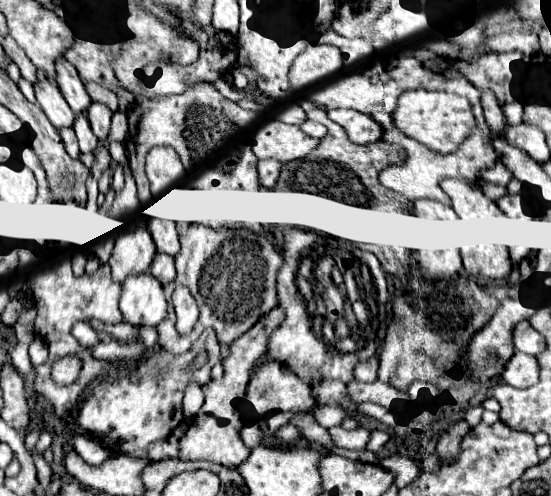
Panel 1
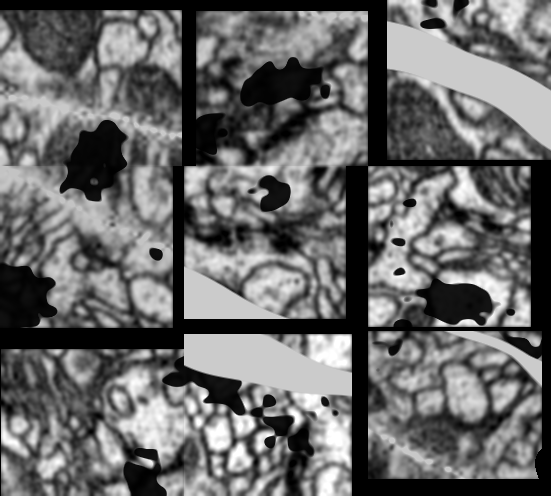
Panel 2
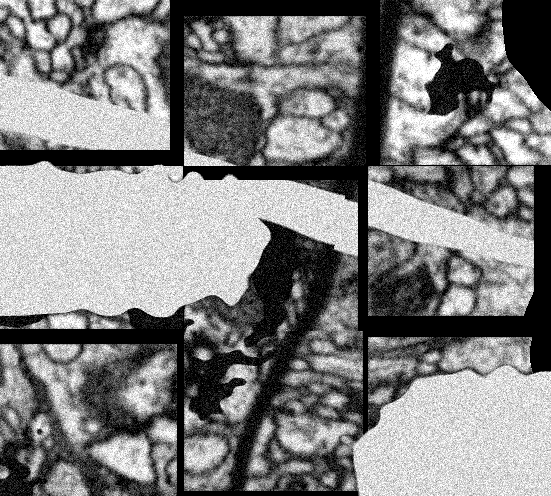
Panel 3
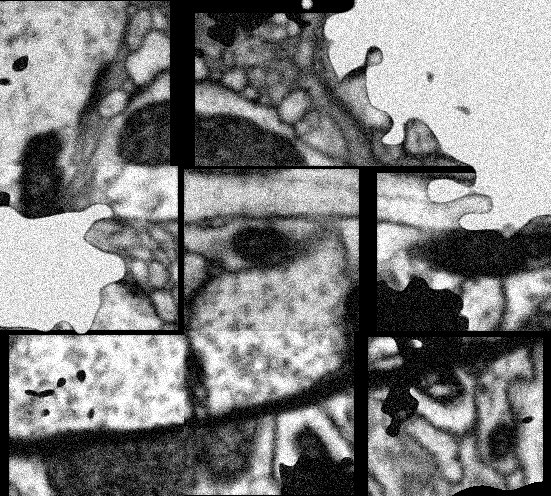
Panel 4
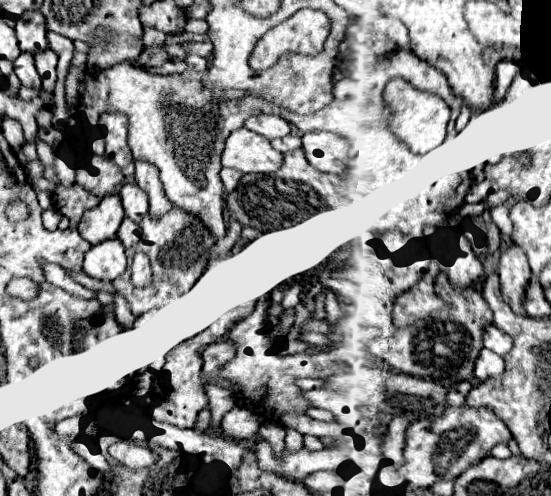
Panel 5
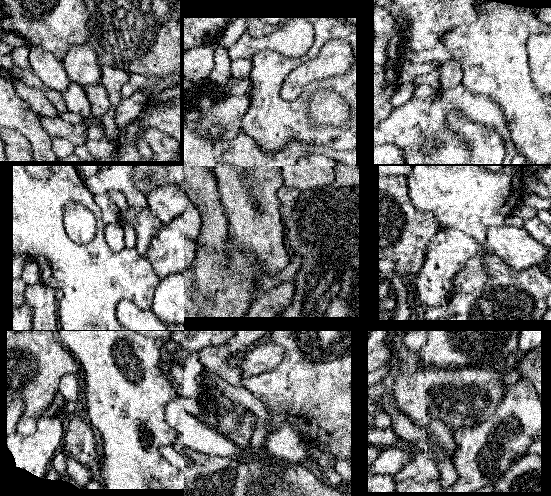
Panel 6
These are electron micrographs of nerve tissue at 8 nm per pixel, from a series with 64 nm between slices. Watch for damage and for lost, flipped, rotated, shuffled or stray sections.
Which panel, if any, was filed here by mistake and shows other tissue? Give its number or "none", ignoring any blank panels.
4

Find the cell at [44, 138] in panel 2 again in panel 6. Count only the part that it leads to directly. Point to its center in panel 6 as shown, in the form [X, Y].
[214, 297]

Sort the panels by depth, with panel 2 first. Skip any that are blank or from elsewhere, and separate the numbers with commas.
2, 1, 3, 5, 6

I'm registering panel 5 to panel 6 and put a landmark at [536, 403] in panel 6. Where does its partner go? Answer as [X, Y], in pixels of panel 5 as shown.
[497, 417]

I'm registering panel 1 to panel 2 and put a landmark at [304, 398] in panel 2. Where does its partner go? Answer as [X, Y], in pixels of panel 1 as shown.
[122, 69]

